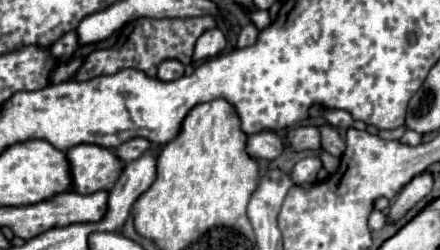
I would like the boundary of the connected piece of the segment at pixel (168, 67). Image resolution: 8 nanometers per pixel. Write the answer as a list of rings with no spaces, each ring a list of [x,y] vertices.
[[[164,60],[158,66],[158,78],[164,80],[164,82],[178,80],[180,76],[184,76],[184,64],[178,62],[178,60]]]

